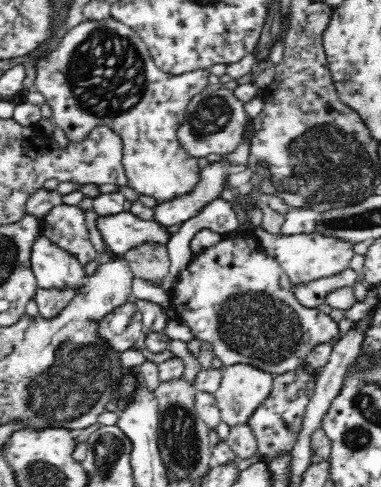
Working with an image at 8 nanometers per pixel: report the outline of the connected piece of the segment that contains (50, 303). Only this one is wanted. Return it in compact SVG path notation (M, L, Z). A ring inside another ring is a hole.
M85 280L77 286L37 288L34 298L40 314L46 318L58 315L74 297L80 295L84 282Z

